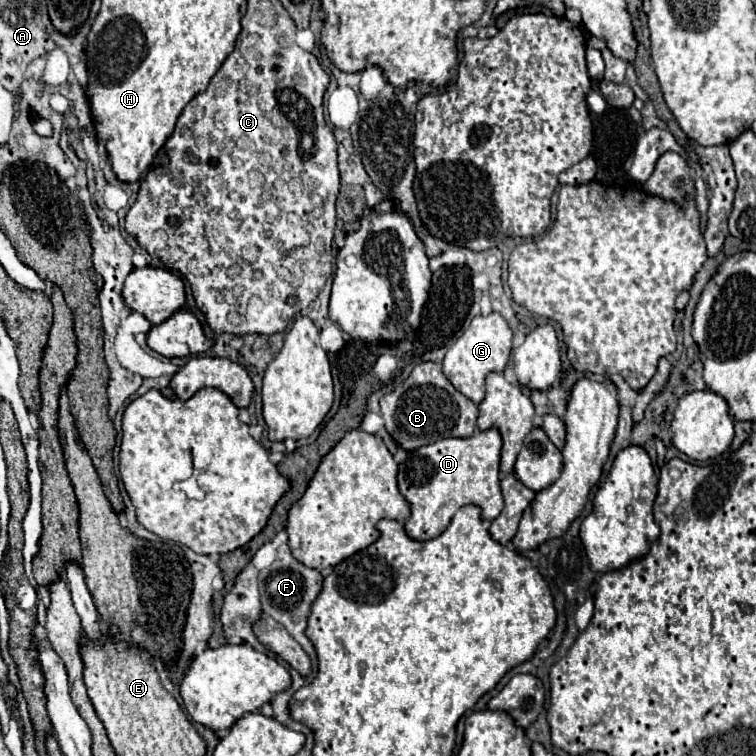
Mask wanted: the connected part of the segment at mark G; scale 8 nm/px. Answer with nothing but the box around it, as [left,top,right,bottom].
[442,313,512,405]

